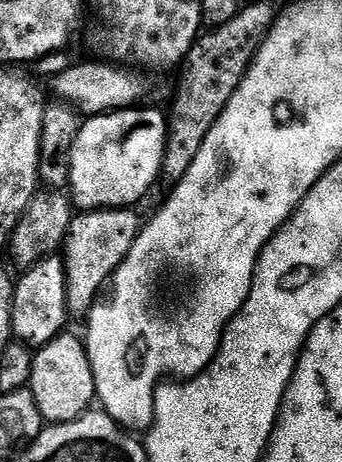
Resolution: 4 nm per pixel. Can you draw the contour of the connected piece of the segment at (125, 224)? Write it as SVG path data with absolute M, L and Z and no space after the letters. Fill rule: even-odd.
M134 208L113 210L88 210L75 213L66 233L66 241L60 247L66 263L66 309L71 315L87 315L98 295L98 289L113 275L125 260L132 244L138 239L139 211Z

